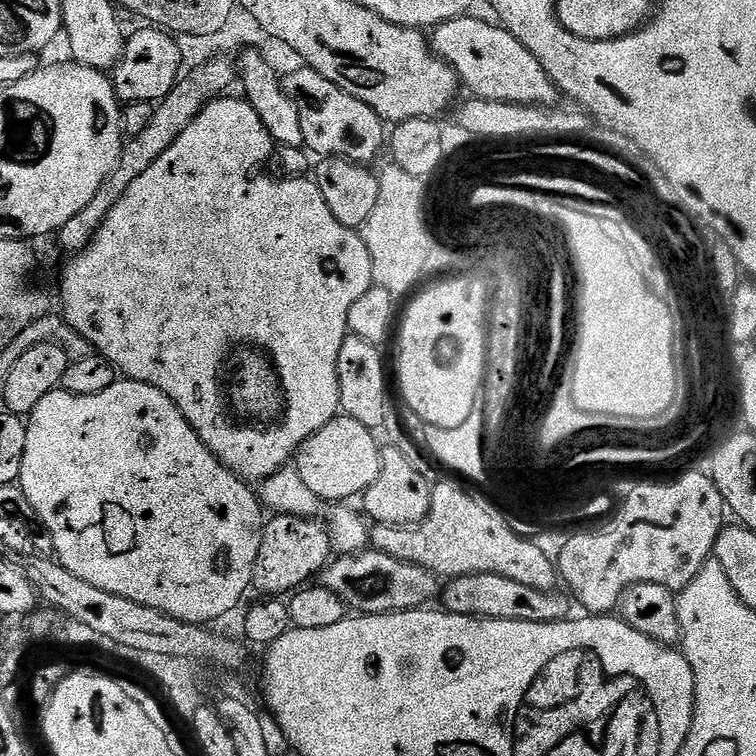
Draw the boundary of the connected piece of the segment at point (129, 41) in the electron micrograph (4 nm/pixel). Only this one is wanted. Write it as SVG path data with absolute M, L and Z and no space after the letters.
M140 26L136 33L129 35L124 42L124 52L119 62L111 69L110 79L117 100L125 105L137 100L152 104L165 100L175 90L184 68L182 54L176 45L177 37L155 26Z

